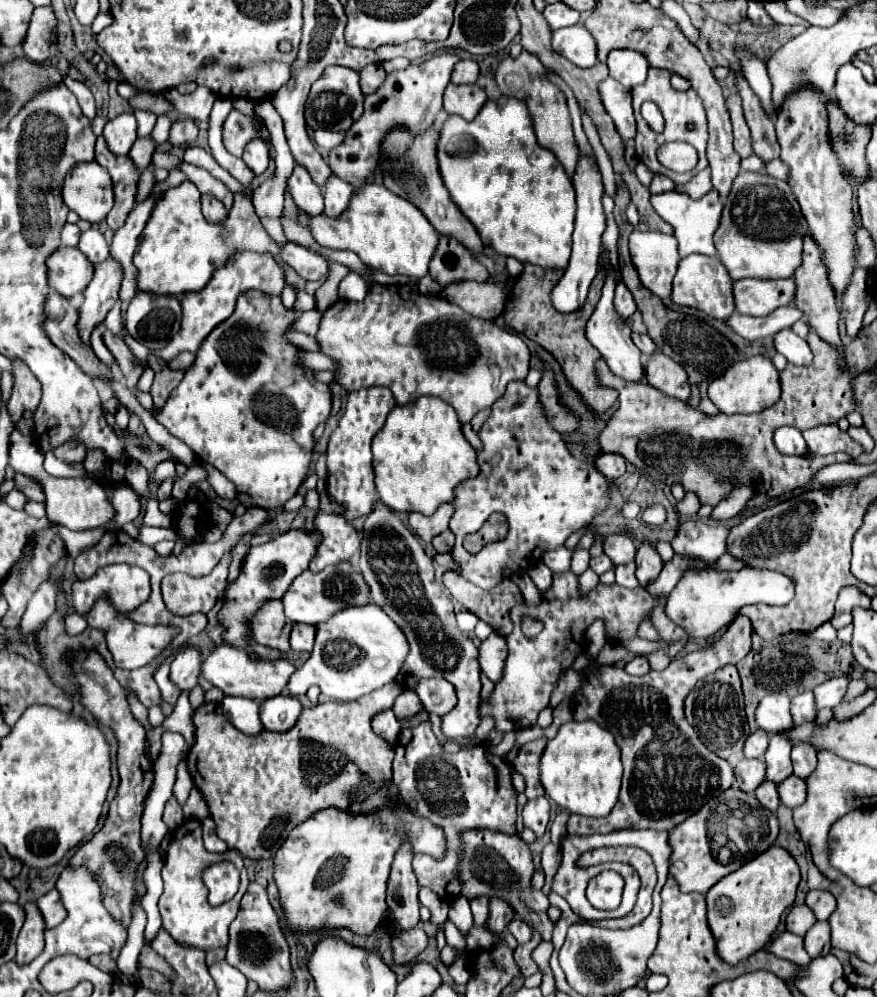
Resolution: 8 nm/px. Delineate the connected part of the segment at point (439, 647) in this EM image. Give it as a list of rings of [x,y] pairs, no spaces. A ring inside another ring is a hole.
[[[380,499],[374,503],[372,513],[366,517],[360,533],[360,569],[370,585],[374,603],[386,611],[386,615],[406,633],[410,641],[410,655],[404,663],[402,673],[420,677],[444,677],[456,687],[458,703],[450,713],[441,717],[440,729],[446,739],[472,737],[480,719],[480,663],[478,649],[456,627],[454,607],[446,589],[436,583],[432,559],[424,553],[420,539],[406,529],[398,515],[386,507]]]

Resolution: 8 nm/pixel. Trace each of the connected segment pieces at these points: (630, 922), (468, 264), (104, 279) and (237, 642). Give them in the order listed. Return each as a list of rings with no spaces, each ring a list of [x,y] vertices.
[[[650,869],[650,877],[642,879],[642,887],[640,887],[640,893],[638,893],[638,903],[636,903],[636,907],[626,917],[604,919],[593,925],[607,929],[630,929],[630,927],[634,927],[652,909],[652,891],[654,891],[654,885],[656,885],[656,869]]]
[[[440,237],[438,251],[430,263],[430,277],[446,287],[466,279],[484,283],[488,281],[488,271],[464,245],[450,241],[450,237]]]
[[[106,259],[104,265],[94,267],[94,277],[84,291],[84,303],[78,311],[78,335],[82,343],[90,345],[92,331],[106,319],[108,311],[116,305],[120,281],[122,269],[112,259]]]
[[[288,531],[288,533],[282,533],[264,545],[250,549],[250,553],[244,559],[244,565],[242,565],[238,579],[226,587],[224,605],[218,611],[218,621],[222,625],[222,643],[246,651],[250,655],[250,659],[254,657],[254,661],[260,659],[258,653],[254,653],[254,649],[250,645],[250,641],[252,641],[250,617],[256,611],[260,611],[266,601],[284,597],[284,593],[292,585],[294,577],[298,577],[298,573],[308,569],[310,557],[314,555],[318,541],[320,541],[320,537],[314,531],[310,531],[310,533]]]

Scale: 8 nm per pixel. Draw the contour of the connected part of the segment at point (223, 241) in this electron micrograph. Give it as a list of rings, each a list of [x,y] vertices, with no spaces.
[[[184,181],[178,187],[172,187],[162,193],[140,235],[140,243],[134,253],[134,265],[138,269],[138,289],[152,291],[158,295],[200,291],[208,283],[212,271],[228,261],[232,249],[280,253],[280,257],[306,281],[318,281],[322,279],[322,273],[328,273],[328,261],[320,253],[308,251],[306,247],[296,243],[288,243],[286,247],[278,249],[260,225],[260,219],[252,207],[252,199],[244,193],[234,194],[234,203],[224,225],[212,225],[204,221],[200,213],[200,191],[194,183]]]

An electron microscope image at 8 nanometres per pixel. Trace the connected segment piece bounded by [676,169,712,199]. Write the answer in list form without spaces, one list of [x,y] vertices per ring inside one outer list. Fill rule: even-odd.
[[[704,169],[702,173],[694,175],[686,185],[678,185],[678,187],[676,187],[676,191],[682,191],[682,193],[690,195],[692,199],[704,197],[710,189],[712,189],[712,183],[710,183],[710,169]]]

